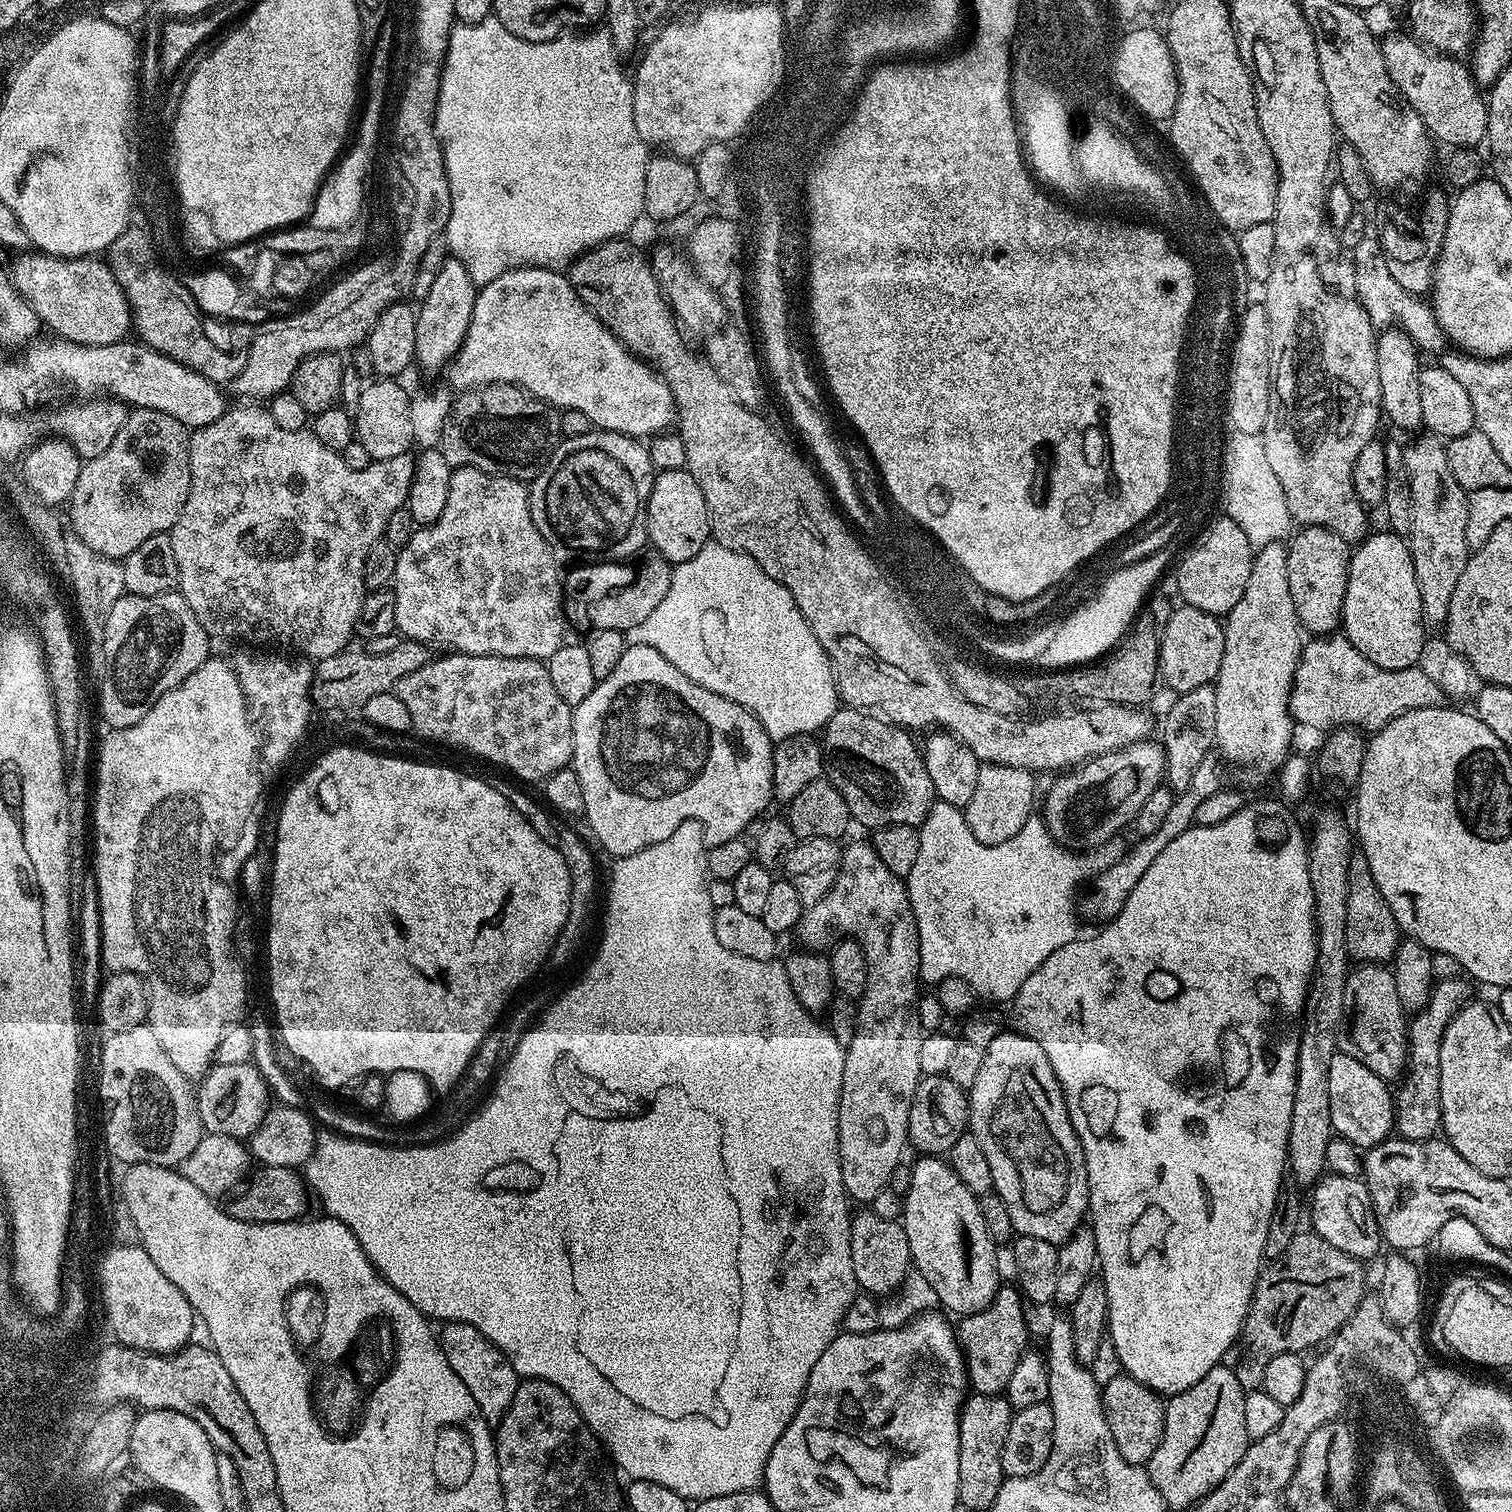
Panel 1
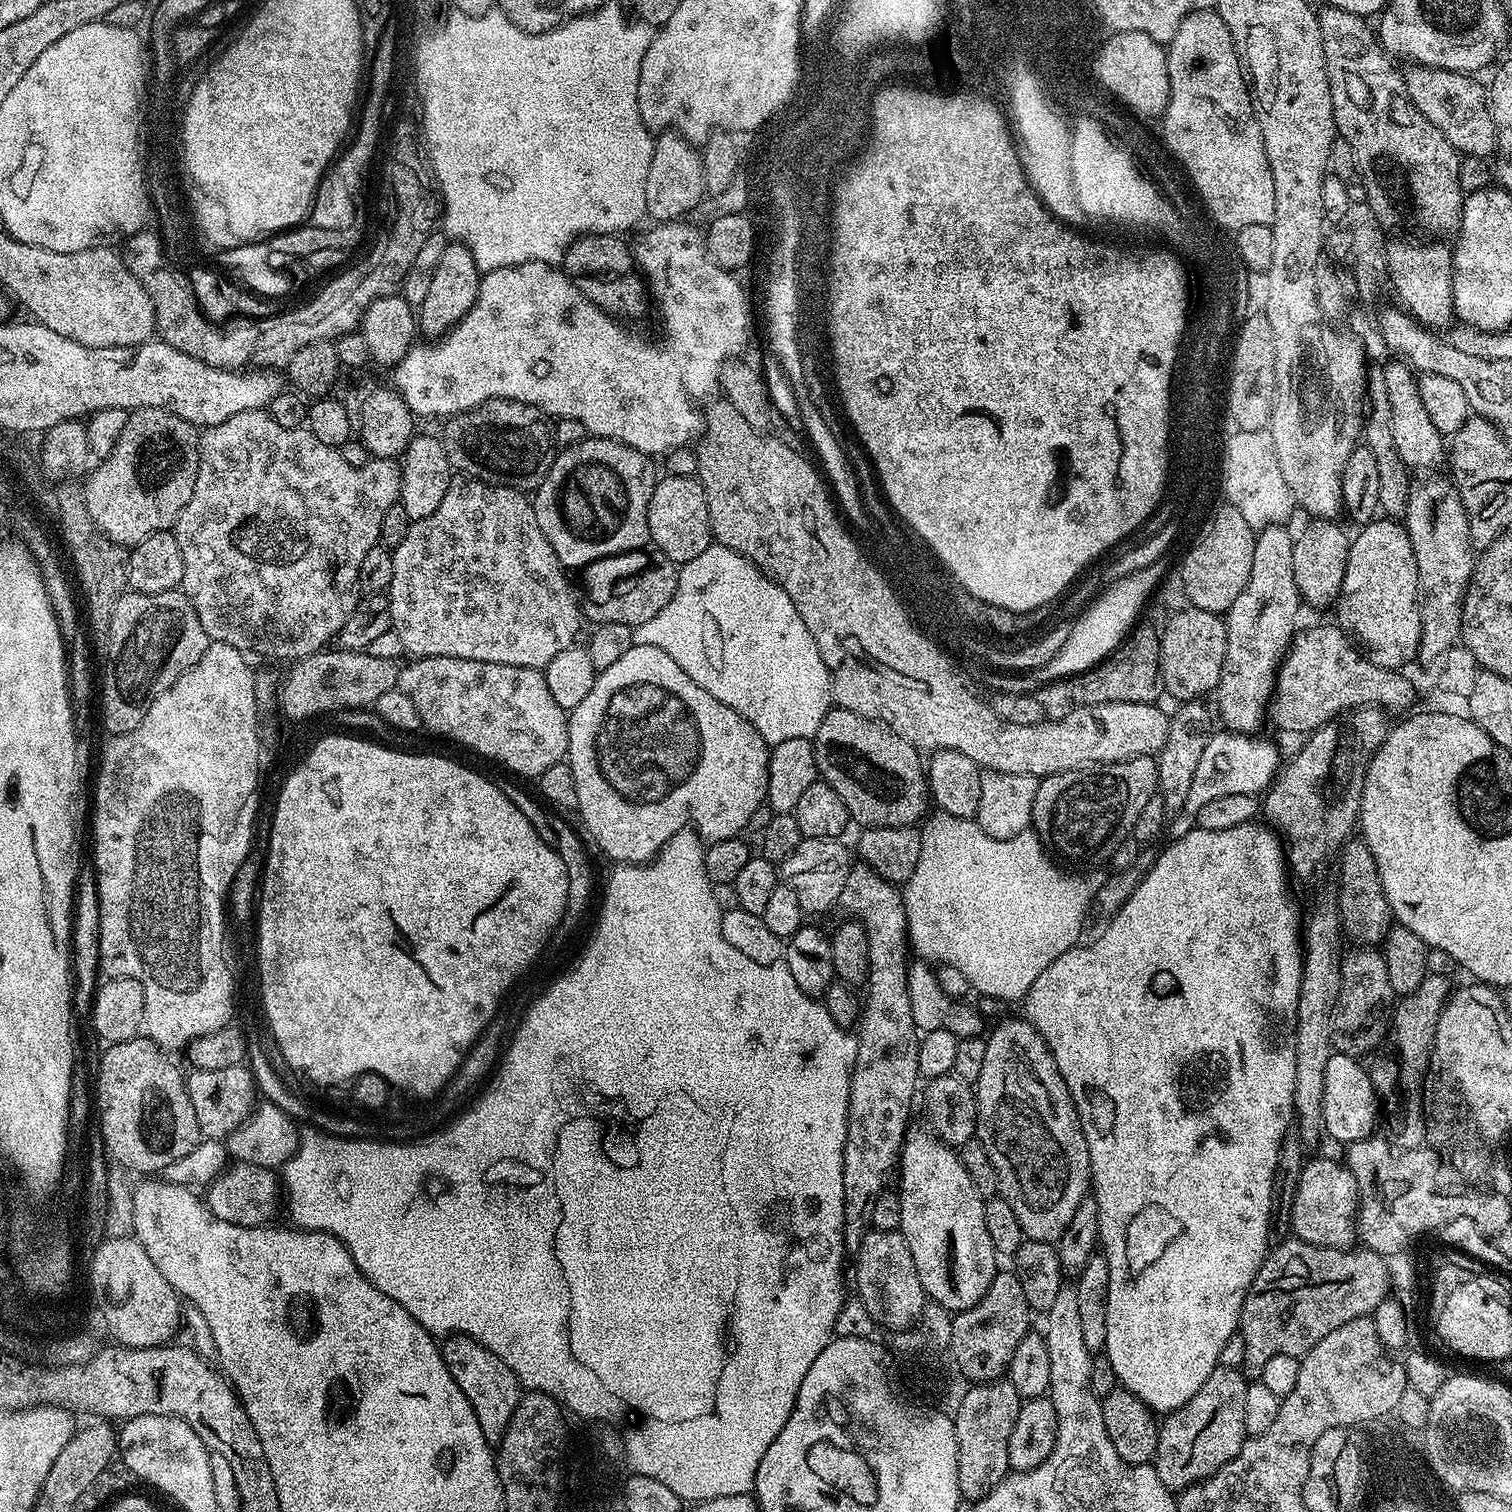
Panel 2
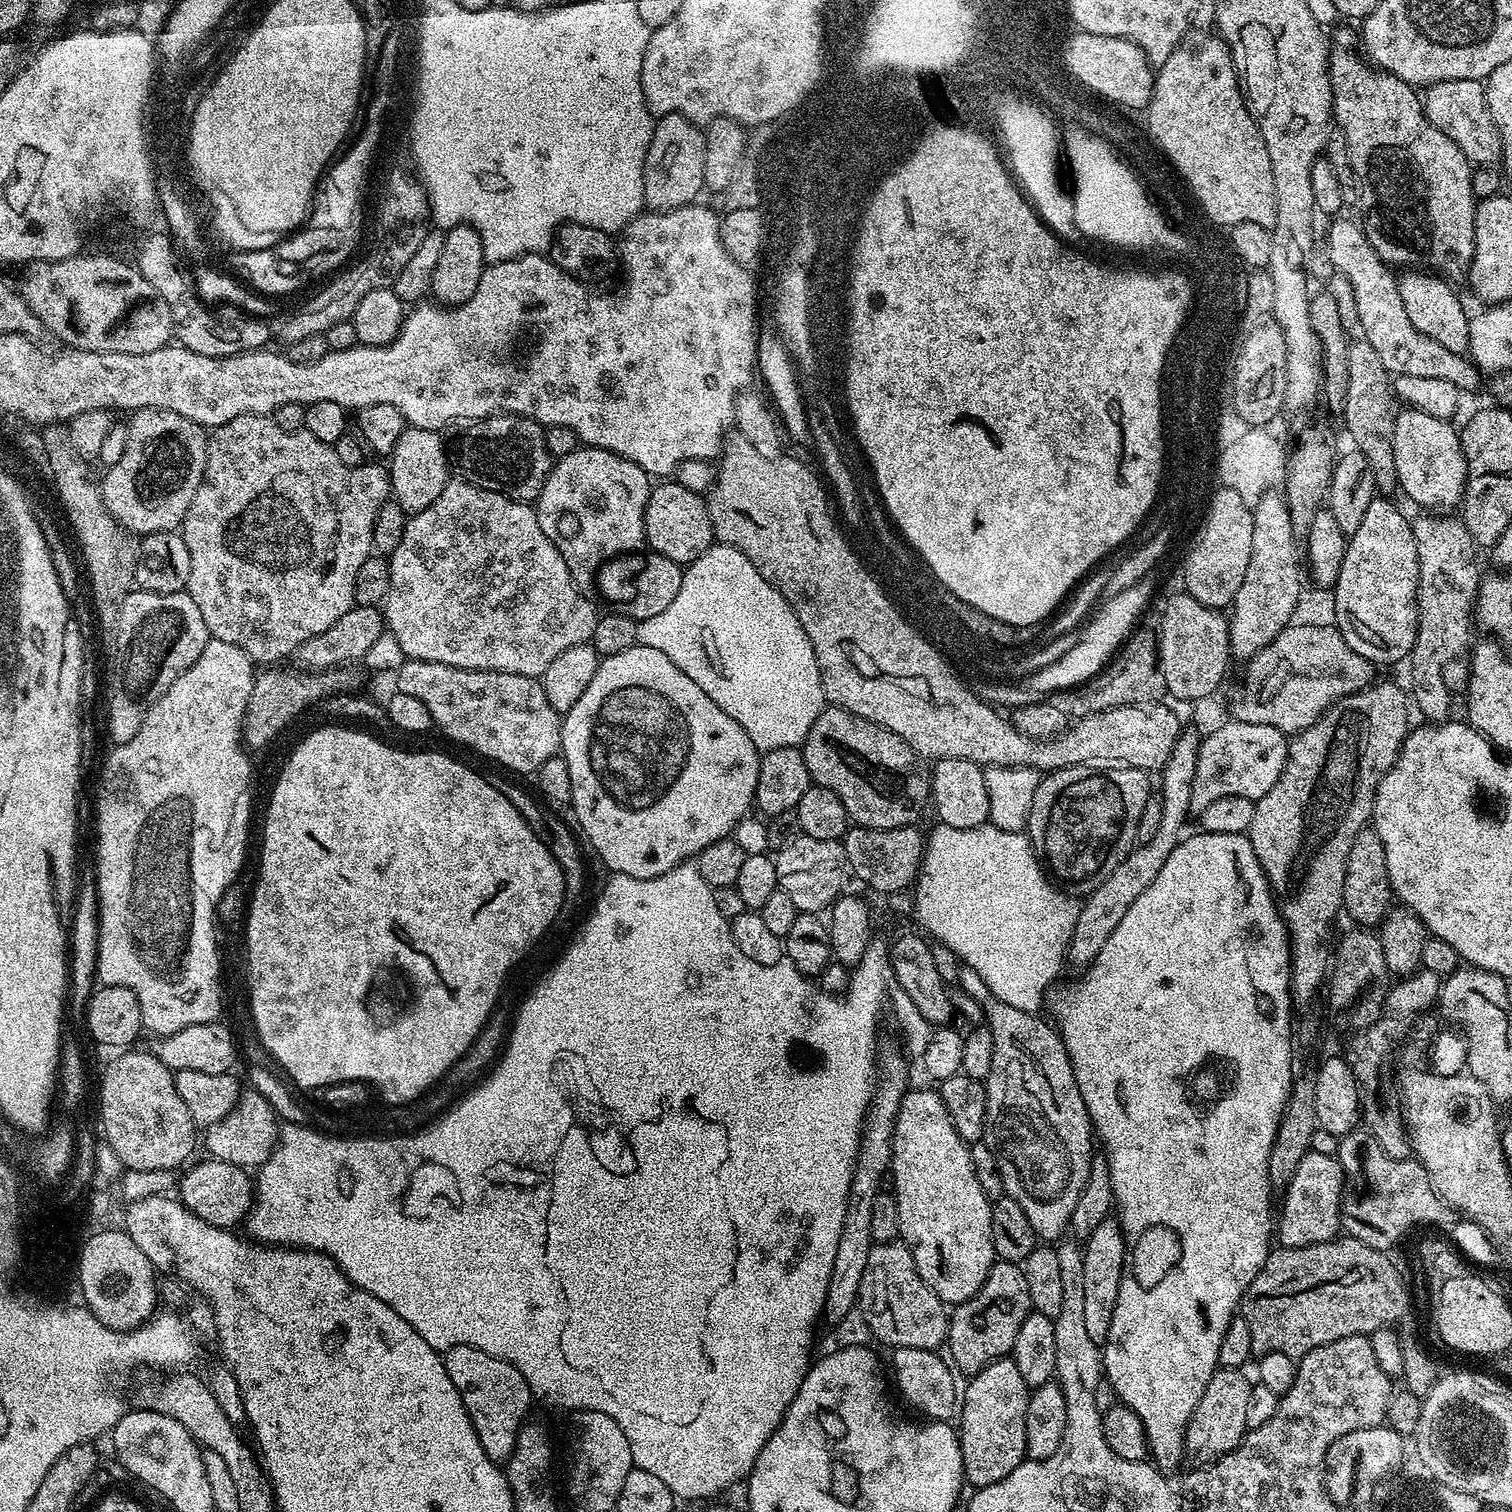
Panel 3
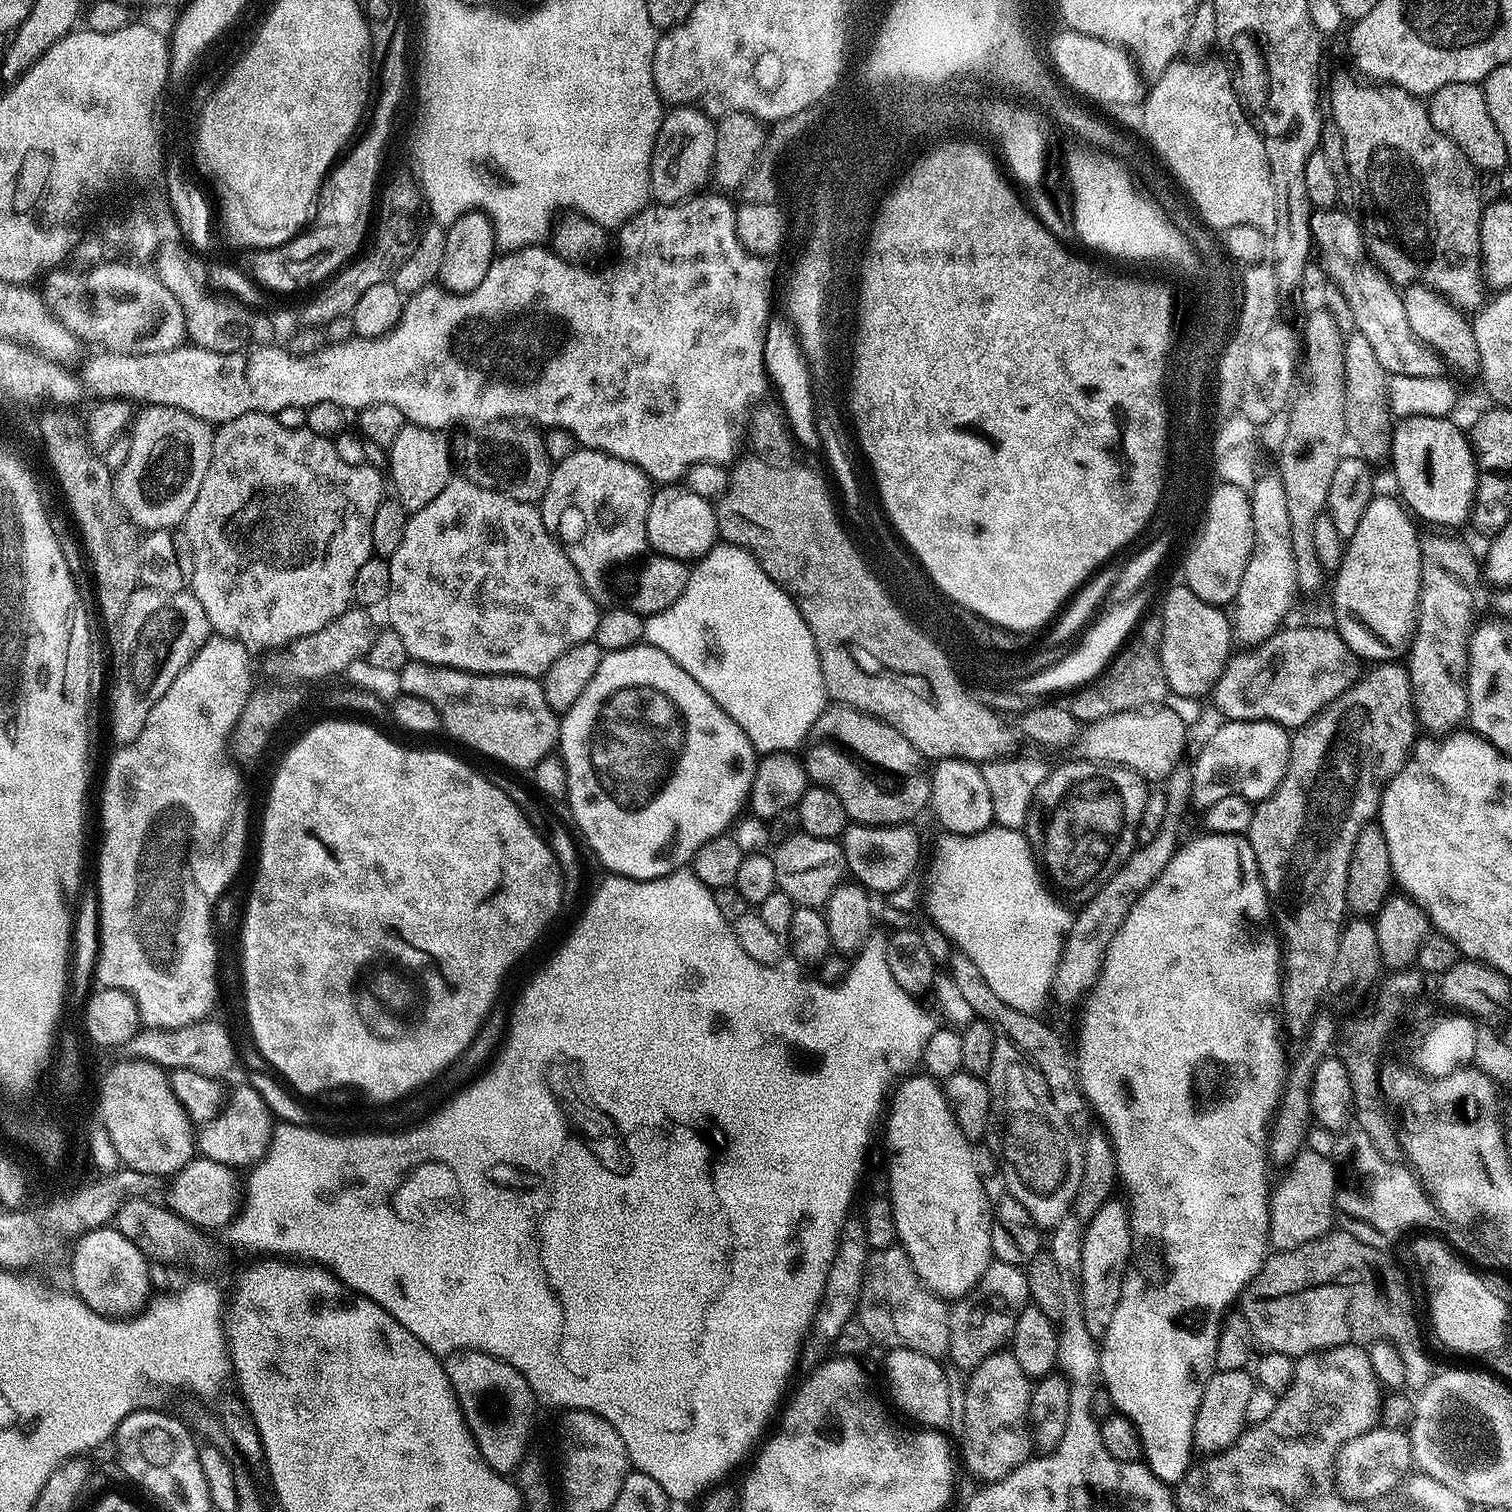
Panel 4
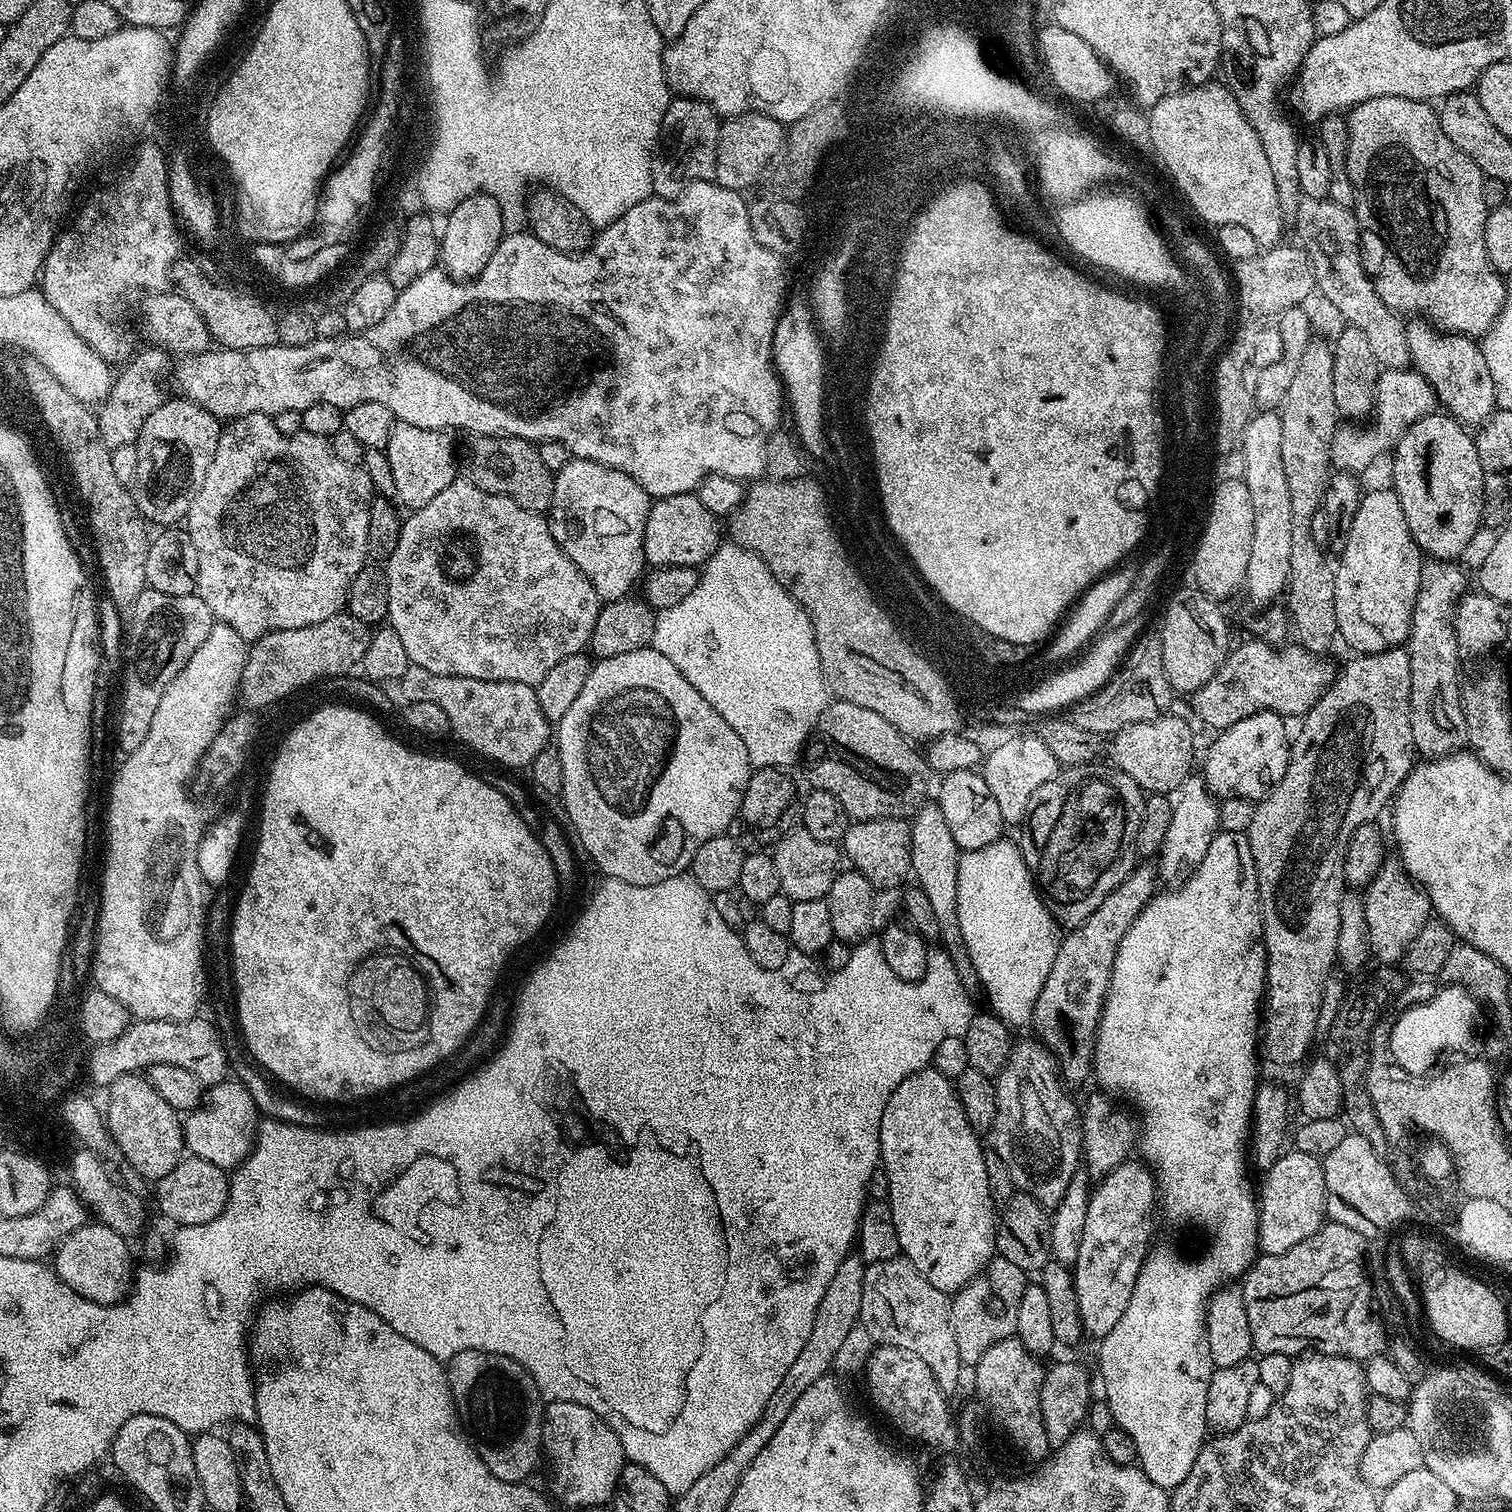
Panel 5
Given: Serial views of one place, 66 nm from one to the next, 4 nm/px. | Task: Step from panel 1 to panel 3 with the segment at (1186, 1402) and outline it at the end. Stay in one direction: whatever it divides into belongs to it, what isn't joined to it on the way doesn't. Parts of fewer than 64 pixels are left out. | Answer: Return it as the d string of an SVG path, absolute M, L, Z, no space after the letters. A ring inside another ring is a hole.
M1220 1368L1210 1378L1194 1414L1188 1419L1188 1429L1184 1431L1184 1450L1196 1462L1211 1462L1227 1452L1239 1448L1246 1426L1246 1405L1250 1398L1252 1384L1244 1377L1243 1371L1234 1368Z

